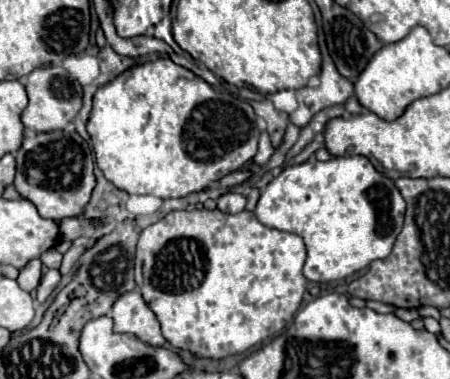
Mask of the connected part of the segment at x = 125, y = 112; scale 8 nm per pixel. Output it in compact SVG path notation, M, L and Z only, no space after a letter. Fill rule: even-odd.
M156 60L122 72L114 82L94 94L94 106L88 120L88 134L96 152L96 164L104 176L128 194L150 194L162 200L184 198L218 182L220 174L240 170L258 150L260 130L252 106L234 94L210 86L194 72L172 60Z

